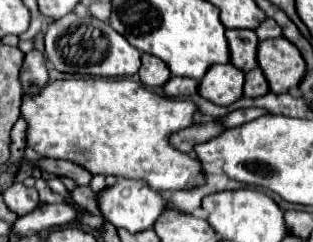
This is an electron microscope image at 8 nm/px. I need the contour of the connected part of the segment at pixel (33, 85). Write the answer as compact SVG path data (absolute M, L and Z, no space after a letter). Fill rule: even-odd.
M33 48L29 54L25 54L25 62L21 68L23 92L37 92L47 80L49 80L47 54Z

